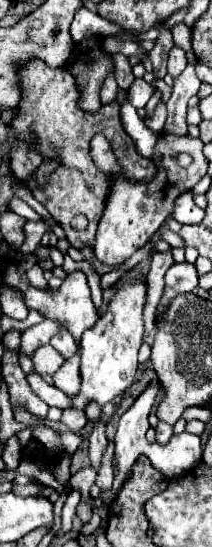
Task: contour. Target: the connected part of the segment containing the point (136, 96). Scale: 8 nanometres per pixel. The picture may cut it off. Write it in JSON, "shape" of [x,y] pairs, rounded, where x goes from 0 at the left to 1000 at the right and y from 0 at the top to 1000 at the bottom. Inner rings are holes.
{"shape":[[[604,165],[604,183],[613,183],[613,190],[632,194],[632,197],[679,197],[689,194],[689,186],[698,186],[698,179],[717,176],[717,168],[726,165]]]}

